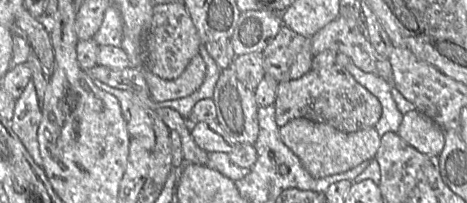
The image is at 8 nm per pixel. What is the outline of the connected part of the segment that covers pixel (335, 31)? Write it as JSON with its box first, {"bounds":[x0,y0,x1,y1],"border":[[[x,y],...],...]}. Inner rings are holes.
{"bounds":[310,16,393,86],"border":[[[338,16],[329,22],[326,26],[311,36],[310,41],[313,57],[324,50],[333,50],[335,52],[344,53],[358,68],[364,72],[373,73],[383,78],[390,84],[390,86],[393,86],[392,68],[389,60],[377,52],[367,38],[366,33],[357,26],[350,25],[344,17]]]}

